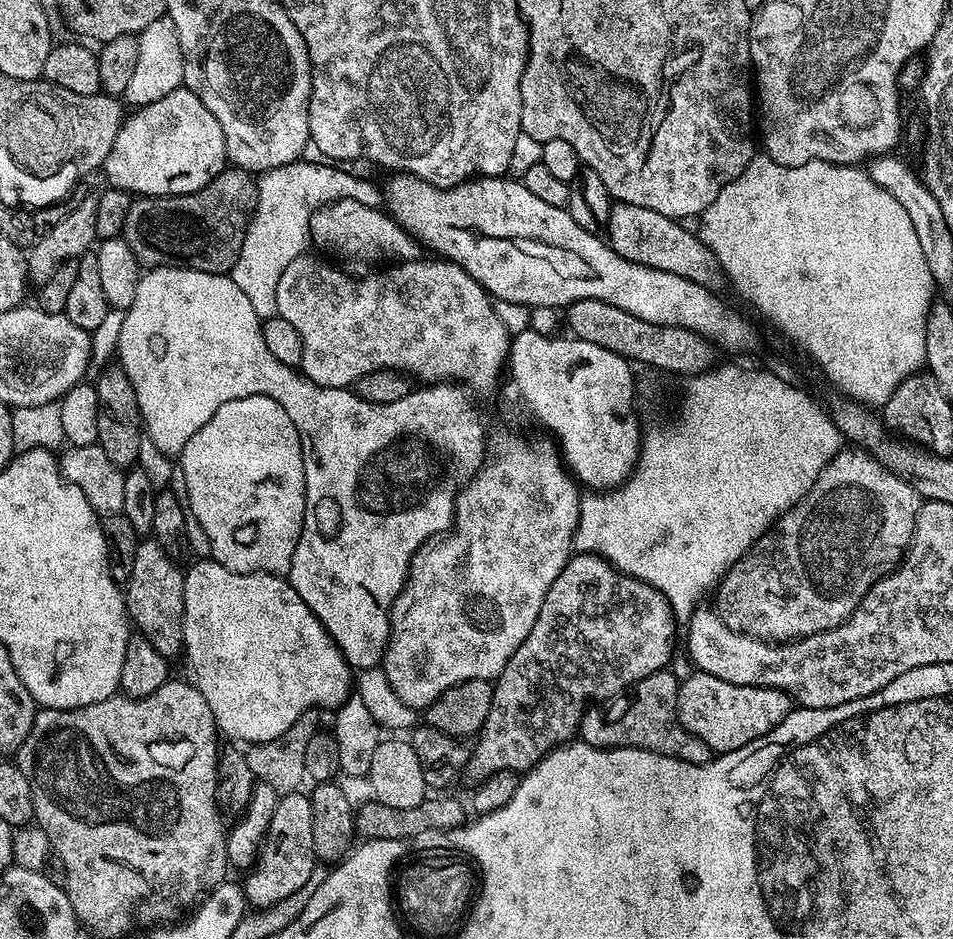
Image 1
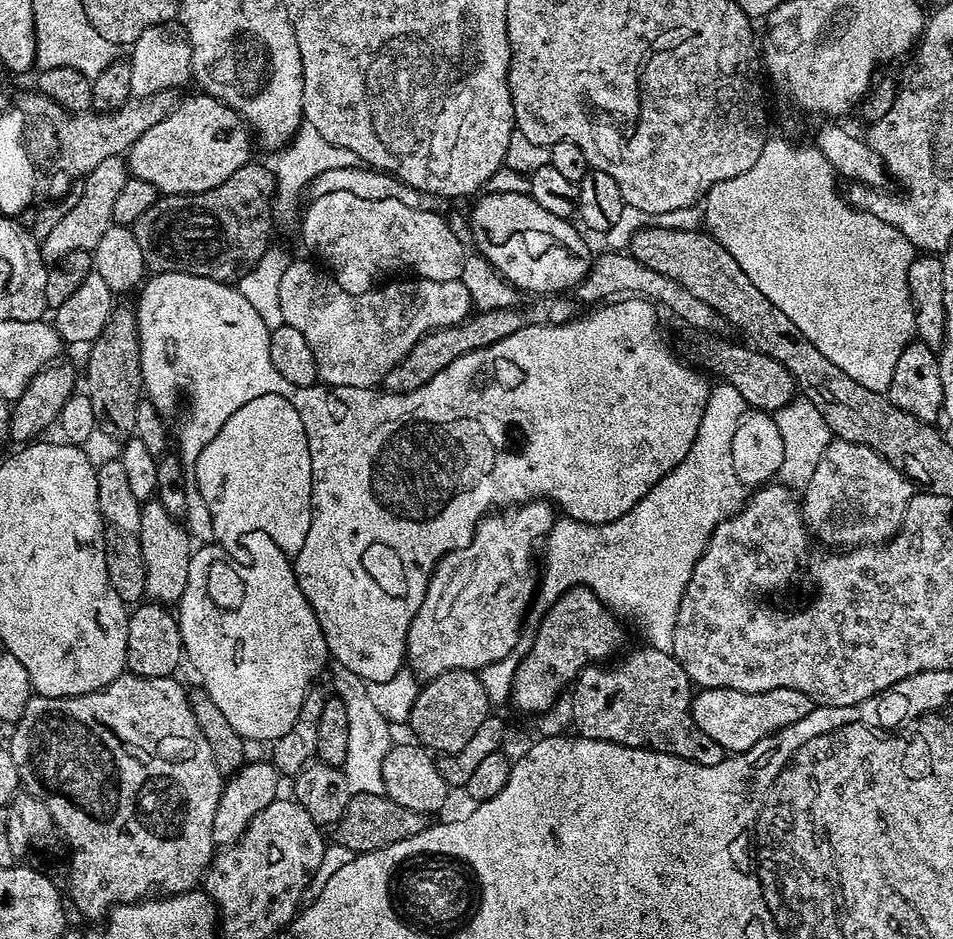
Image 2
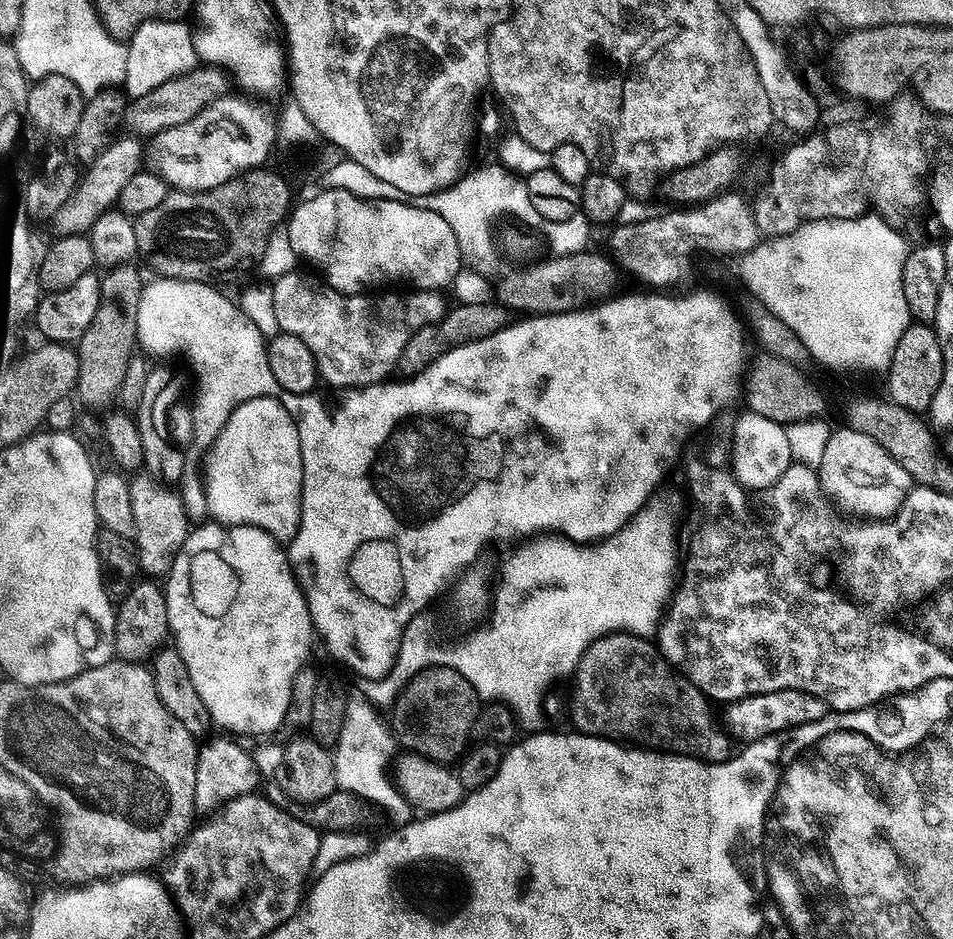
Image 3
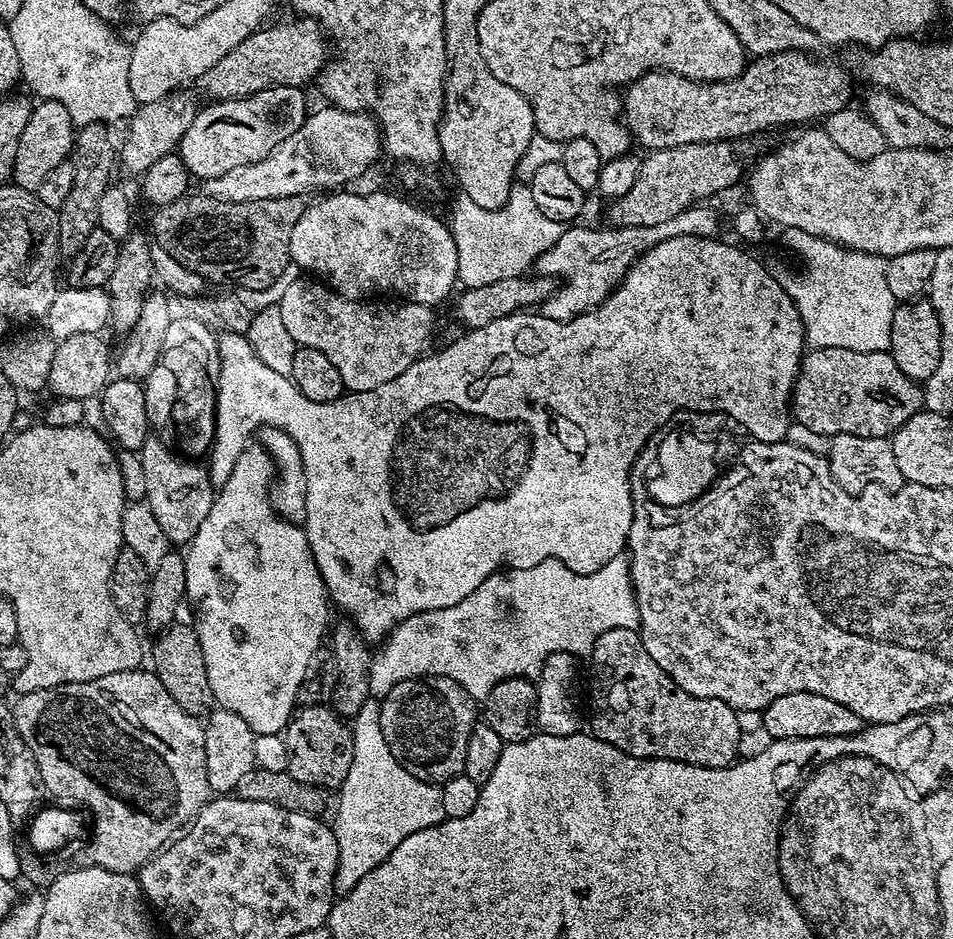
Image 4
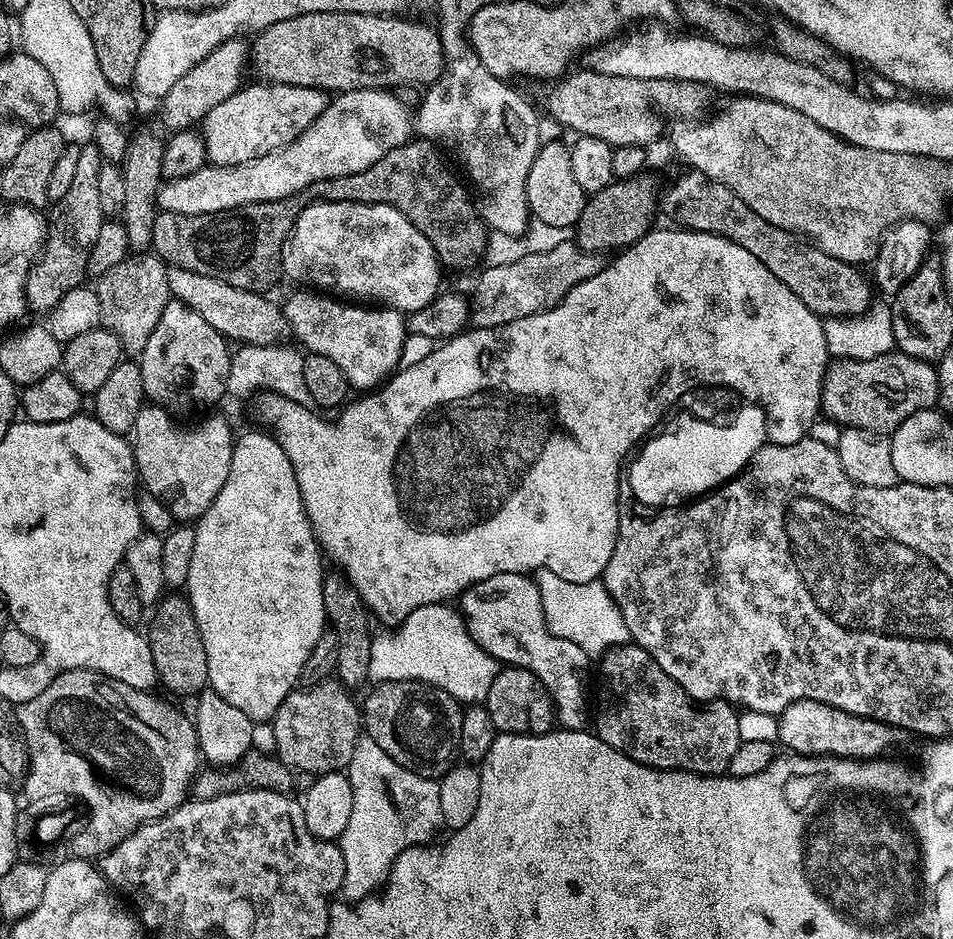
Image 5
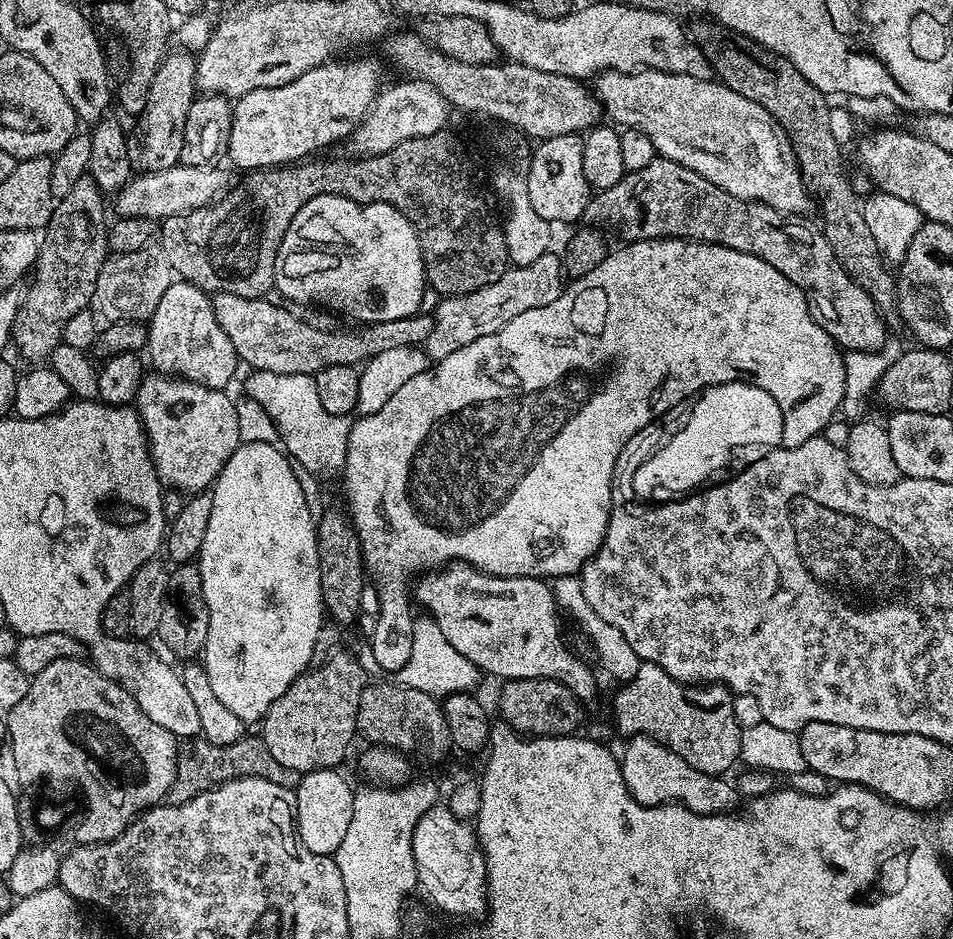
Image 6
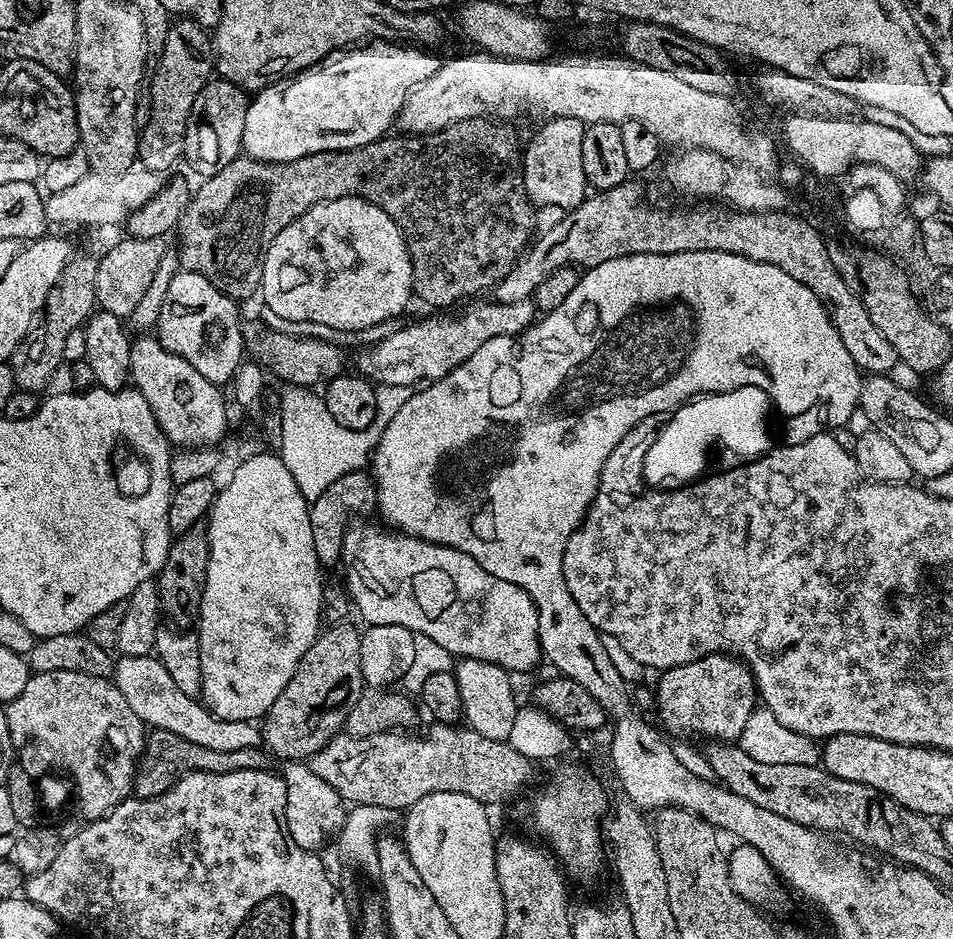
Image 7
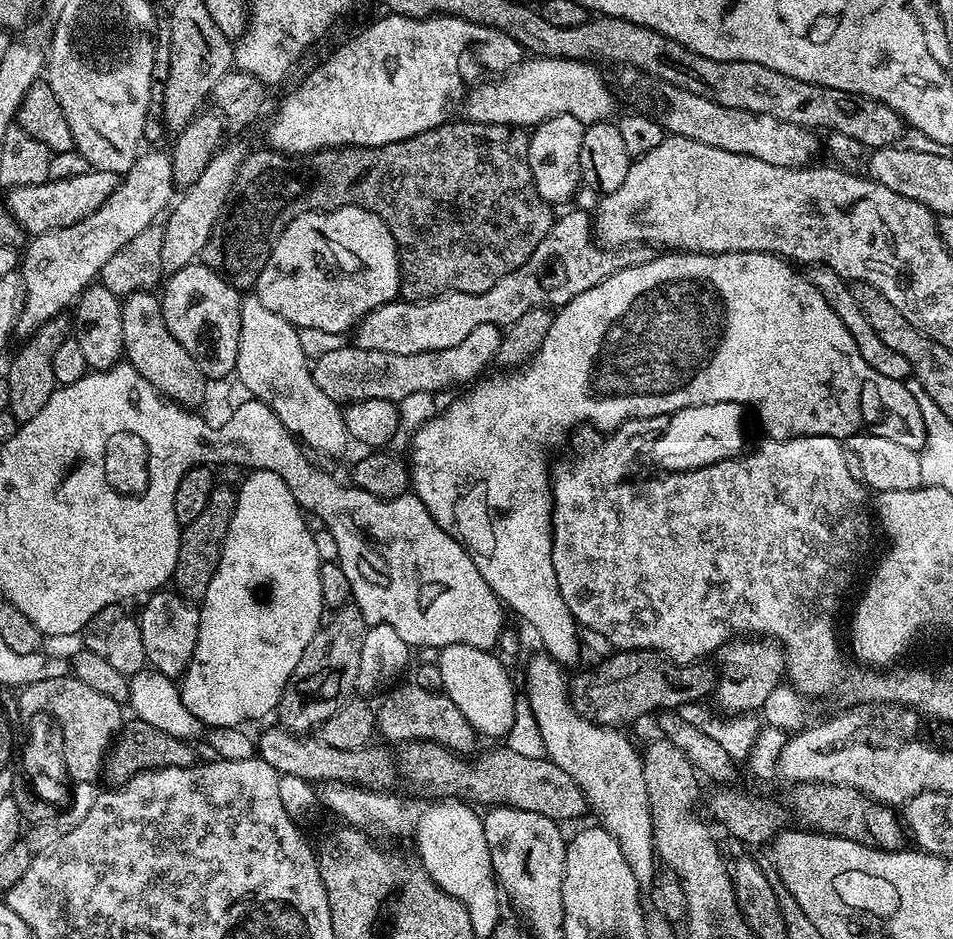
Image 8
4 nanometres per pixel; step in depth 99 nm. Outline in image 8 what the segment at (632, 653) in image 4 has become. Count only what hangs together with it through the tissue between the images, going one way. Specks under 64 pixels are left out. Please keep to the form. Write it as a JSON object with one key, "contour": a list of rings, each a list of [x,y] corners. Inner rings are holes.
{"contour":[[[750,638],[746,644],[728,640],[718,649],[718,679],[714,689],[716,704],[724,714],[756,714],[770,692],[782,684],[786,674],[784,648],[771,638]]]}

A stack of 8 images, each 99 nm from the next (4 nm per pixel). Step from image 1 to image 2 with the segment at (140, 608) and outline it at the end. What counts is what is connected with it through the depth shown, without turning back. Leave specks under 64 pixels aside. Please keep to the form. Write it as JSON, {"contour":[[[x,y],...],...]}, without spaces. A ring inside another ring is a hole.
{"contour":[[[152,498],[140,510],[140,545],[142,562],[146,566],[144,595],[149,601],[162,605],[179,602],[186,590],[186,574],[190,572],[190,558],[194,551],[187,527],[177,517],[166,514],[160,501]]]}

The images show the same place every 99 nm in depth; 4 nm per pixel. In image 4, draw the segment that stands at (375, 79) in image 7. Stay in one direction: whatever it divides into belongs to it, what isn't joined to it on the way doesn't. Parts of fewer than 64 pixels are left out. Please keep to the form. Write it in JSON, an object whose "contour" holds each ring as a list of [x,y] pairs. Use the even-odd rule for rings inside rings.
{"contour":[[[267,88],[240,100],[217,100],[209,108],[197,111],[190,130],[180,139],[178,154],[186,166],[189,177],[203,182],[226,174],[237,166],[258,162],[278,146],[309,115],[310,107],[304,101],[304,88]]]}

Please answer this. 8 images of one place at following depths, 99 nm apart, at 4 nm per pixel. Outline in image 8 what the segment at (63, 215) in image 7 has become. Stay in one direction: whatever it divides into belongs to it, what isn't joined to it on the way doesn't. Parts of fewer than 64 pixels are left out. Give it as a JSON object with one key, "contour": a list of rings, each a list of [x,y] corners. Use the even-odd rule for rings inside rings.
{"contour":[[[115,172],[78,174],[78,178],[47,180],[34,186],[22,186],[7,193],[6,203],[10,214],[24,227],[25,233],[41,236],[43,232],[58,230],[94,214],[114,194],[118,176]]]}

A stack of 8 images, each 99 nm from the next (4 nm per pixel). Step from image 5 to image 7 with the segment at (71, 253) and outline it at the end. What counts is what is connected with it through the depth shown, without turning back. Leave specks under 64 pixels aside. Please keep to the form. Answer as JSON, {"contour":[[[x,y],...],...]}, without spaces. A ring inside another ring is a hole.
{"contour":[[[80,256],[68,261],[64,273],[60,275],[60,283],[48,296],[44,304],[42,319],[29,332],[27,338],[14,350],[10,365],[13,370],[15,387],[19,391],[41,393],[53,378],[60,364],[65,363],[64,351],[66,338],[74,330],[83,328],[88,317],[97,307],[96,302],[96,266],[97,257]]]}

